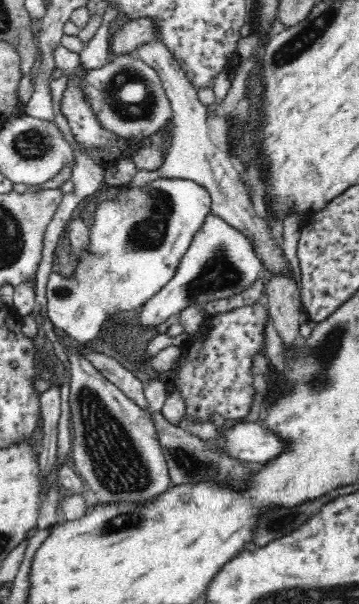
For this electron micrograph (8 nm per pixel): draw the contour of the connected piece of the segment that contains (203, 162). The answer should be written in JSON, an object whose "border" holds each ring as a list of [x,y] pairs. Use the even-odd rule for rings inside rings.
{"border":[[[160,39],[153,41],[153,43],[139,45],[136,52],[145,63],[153,66],[159,72],[161,79],[163,79],[163,86],[167,90],[167,96],[171,100],[175,125],[173,127],[173,143],[171,143],[169,155],[165,158],[163,165],[159,167],[159,173],[157,173],[159,178],[183,177],[183,179],[192,179],[203,184],[211,194],[211,212],[223,216],[225,221],[233,227],[239,228],[251,238],[257,256],[262,260],[261,262],[268,271],[291,270],[281,246],[272,239],[270,229],[266,227],[266,221],[264,221],[264,218],[257,216],[255,212],[251,192],[245,185],[241,167],[231,156],[227,157],[225,153],[221,153],[221,149],[213,144],[209,134],[207,135],[207,123],[205,121],[208,121],[208,114],[205,113],[205,107],[201,105],[199,98],[197,99],[198,90],[189,81],[187,74],[181,69],[172,52]]]}

